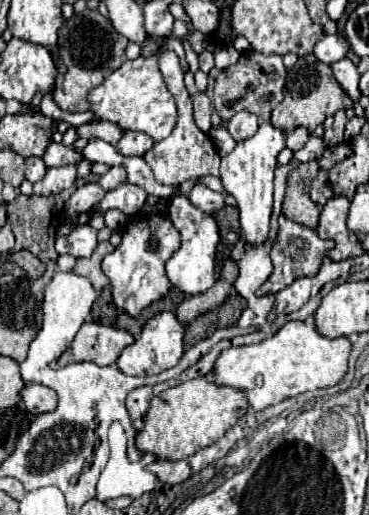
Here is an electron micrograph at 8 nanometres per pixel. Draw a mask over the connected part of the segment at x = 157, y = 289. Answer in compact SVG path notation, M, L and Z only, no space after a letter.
M157 212L127 222L121 238L121 244L103 258L101 270L111 280L115 306L129 316L137 316L145 306L169 292L171 282L165 276L165 262L181 246L179 232L167 214Z

